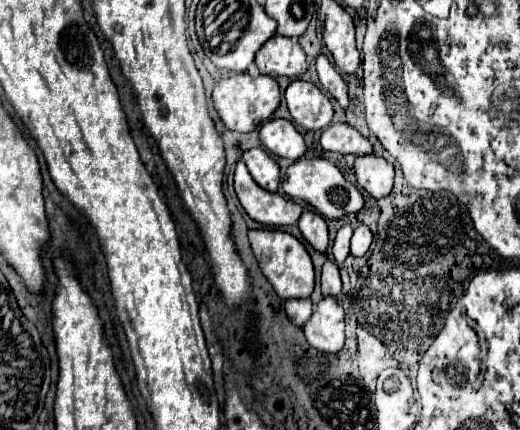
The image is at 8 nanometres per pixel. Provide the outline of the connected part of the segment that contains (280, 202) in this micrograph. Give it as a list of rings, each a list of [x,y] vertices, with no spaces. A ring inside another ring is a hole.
[[[239,160],[235,168],[235,194],[243,210],[255,222],[265,226],[291,226],[299,220],[303,212],[297,202],[257,186],[243,160]]]

